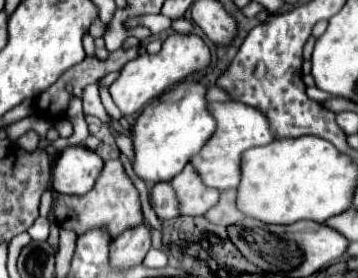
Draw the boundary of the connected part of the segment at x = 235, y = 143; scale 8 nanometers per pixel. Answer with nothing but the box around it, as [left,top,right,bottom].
[190,101,276,191]

